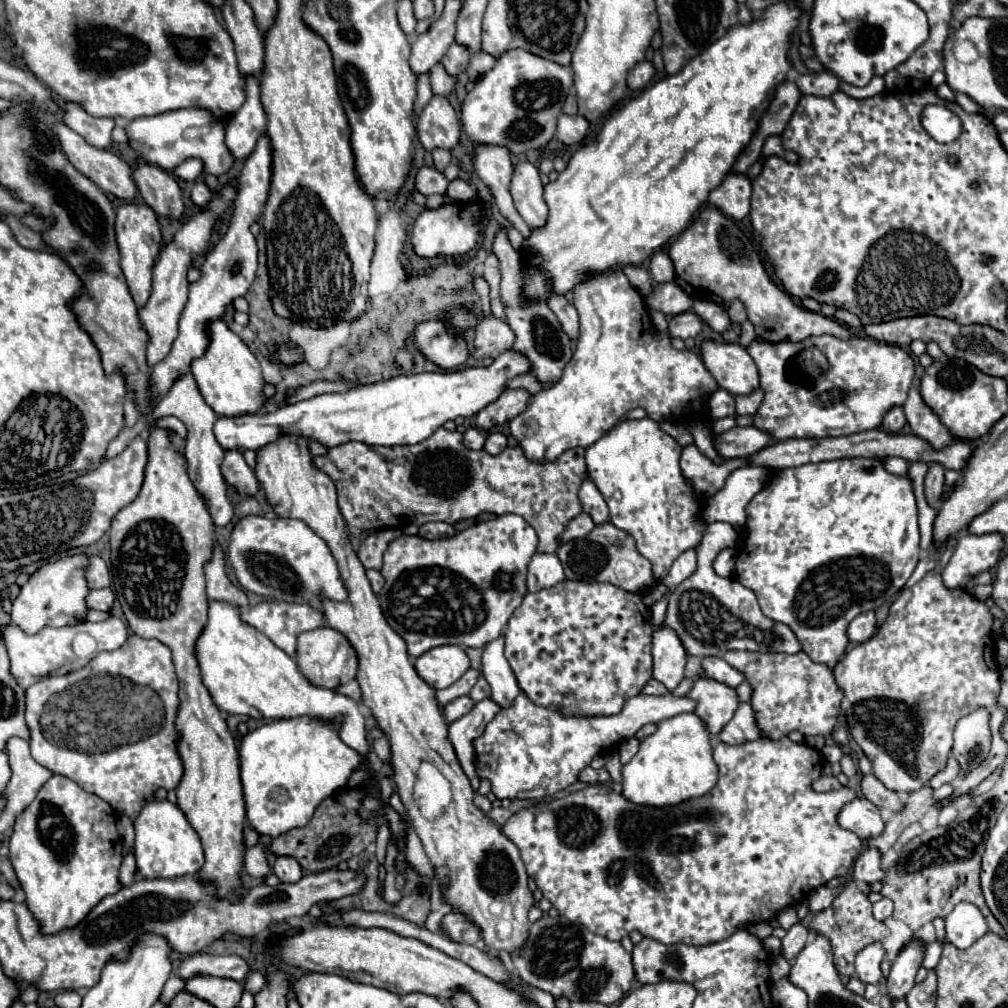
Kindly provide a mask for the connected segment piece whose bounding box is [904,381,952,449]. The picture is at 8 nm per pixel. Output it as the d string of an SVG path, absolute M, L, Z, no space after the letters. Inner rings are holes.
M920 381L912 385L908 399L904 403L904 413L914 435L926 439L934 449L944 449L946 445L952 443L950 431L942 425L940 417L924 403L920 395Z

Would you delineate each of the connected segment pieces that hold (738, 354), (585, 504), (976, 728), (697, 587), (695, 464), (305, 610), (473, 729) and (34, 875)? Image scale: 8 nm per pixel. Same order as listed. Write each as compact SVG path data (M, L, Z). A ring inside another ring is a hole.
M702 341L700 355L718 385L732 395L748 395L760 387L756 363L742 345Z
M586 477L582 481L578 497L580 497L582 511L586 511L594 519L596 525L602 525L608 521L608 505L606 505L602 493L596 489L596 485L590 481L590 477Z
M978 707L970 715L962 717L954 731L954 757L958 759L962 771L972 771L990 751L990 711Z
M710 523L706 525L704 539L696 547L698 569L692 577L682 581L672 593L668 603L668 627L676 629L678 637L684 641L688 655L724 655L728 649L746 649L760 653L798 653L802 651L800 641L792 629L784 623L772 621L766 617L756 601L756 595L740 585L732 577L720 577L712 569L716 555L728 547L734 547L736 531L728 523Z
M694 445L684 447L682 459L680 459L684 477L688 477L688 481L692 481L696 493L702 497L712 497L714 493L718 493L724 487L726 477L734 469L746 467L746 465L750 465L750 461L740 459L740 457L728 459L728 461L724 461L724 465L712 465L712 461L708 461Z
M262 601L254 607L242 609L240 613L242 621L268 635L272 643L290 657L296 655L296 639L300 633L326 625L324 615L308 603Z
M484 699L480 703L474 705L474 709L464 715L462 719L454 721L448 725L448 739L458 755L460 767L464 769L464 773L468 775L472 789L478 789L478 775L476 775L476 765L474 765L474 745L472 741L476 737L480 737L488 725L488 721L500 711L500 707L492 701L492 699Z
M52 775L40 787L36 799L16 817L14 833L10 837L10 861L26 893L26 905L30 907L34 917L40 921L40 927L44 929L44 933L58 933L60 929L70 929L72 925L78 925L100 899L116 893L122 887L118 883L118 869L122 863L122 853L120 853L120 835L116 831L114 809L104 799L84 791L72 779L62 777L62 775ZM58 809L62 817L60 827L64 829L64 835L62 835L60 845L52 847L48 839L42 835L40 817L50 815L56 819Z

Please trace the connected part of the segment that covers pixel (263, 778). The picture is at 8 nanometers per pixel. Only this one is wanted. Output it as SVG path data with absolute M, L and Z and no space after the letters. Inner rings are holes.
M342 715L334 719L318 719L318 717L294 717L294 719L278 719L272 723L266 723L254 731L250 731L240 741L240 771L242 771L242 787L244 787L244 799L246 799L246 815L248 825L254 827L260 835L278 837L294 827L304 827L316 807L334 791L346 787L350 775L366 761L364 755L348 747L340 739L340 727L342 727Z

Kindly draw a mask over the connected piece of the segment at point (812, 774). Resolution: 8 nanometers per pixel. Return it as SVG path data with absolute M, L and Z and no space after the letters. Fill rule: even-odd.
M782 737L778 741L774 739L748 741L742 745L728 745L720 741L714 745L714 761L720 773L718 783L710 793L702 797L694 797L690 801L668 805L668 807L648 807L648 805L636 805L628 801L622 793L616 793L608 783L588 785L586 789L570 793L562 799L554 799L550 803L536 803L532 807L520 809L502 825L502 833L520 849L528 875L536 881L536 887L560 911L562 917L570 919L572 923L584 925L588 931L612 941L620 941L622 937L630 935L630 931L636 929L644 937L650 937L664 945L676 945L676 943L708 945L724 937L730 937L740 925L774 919L782 909L802 903L816 887L822 887L830 879L846 877L850 873L854 865L854 857L858 857L862 851L862 839L852 831L840 829L840 825L836 825L836 813L840 811L840 805L846 805L848 801L852 801L856 793L850 787L842 787L838 791L828 791L828 793L812 791L810 785L814 779L820 777L820 769L824 763L820 751L816 751L806 743L794 743L788 737Z

